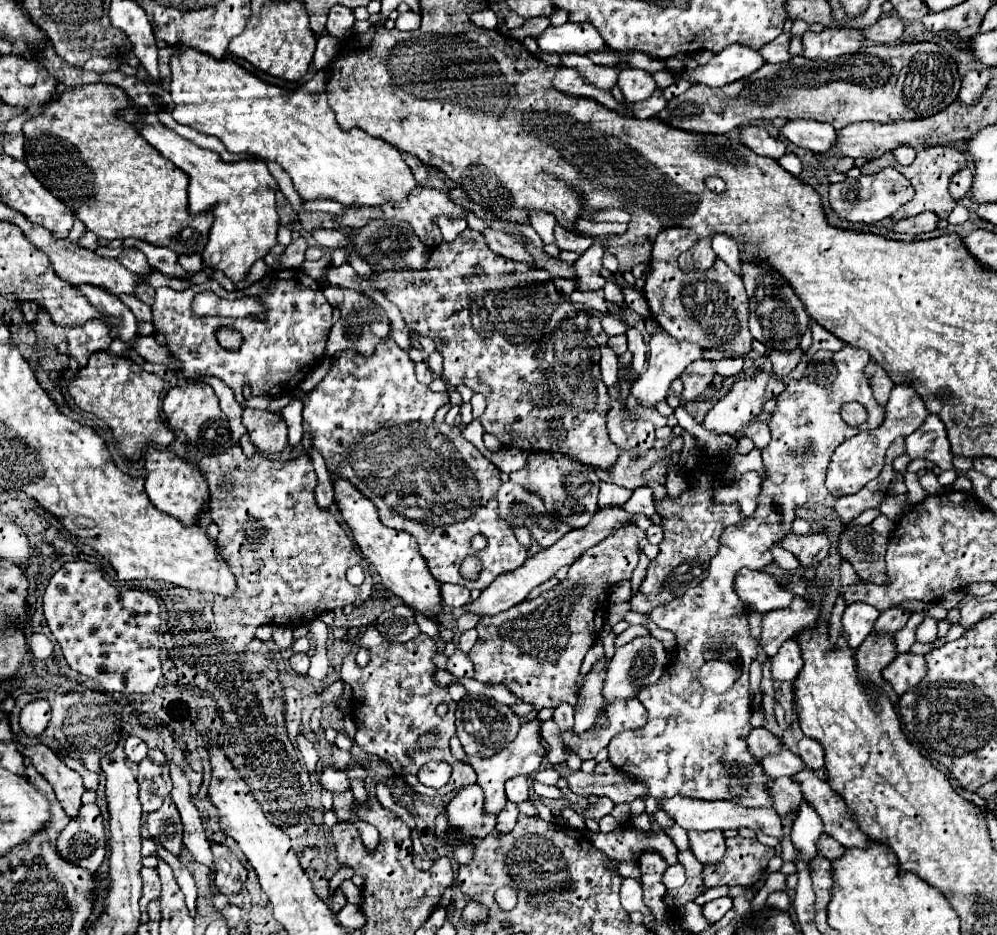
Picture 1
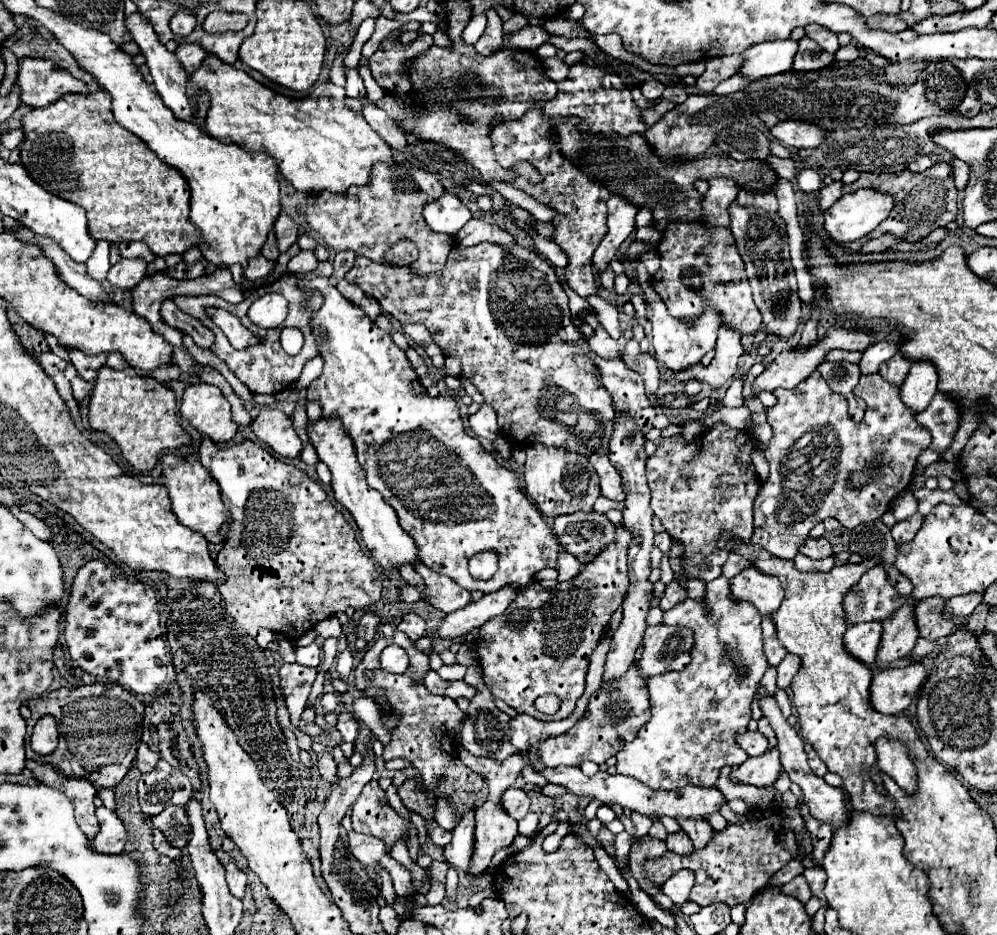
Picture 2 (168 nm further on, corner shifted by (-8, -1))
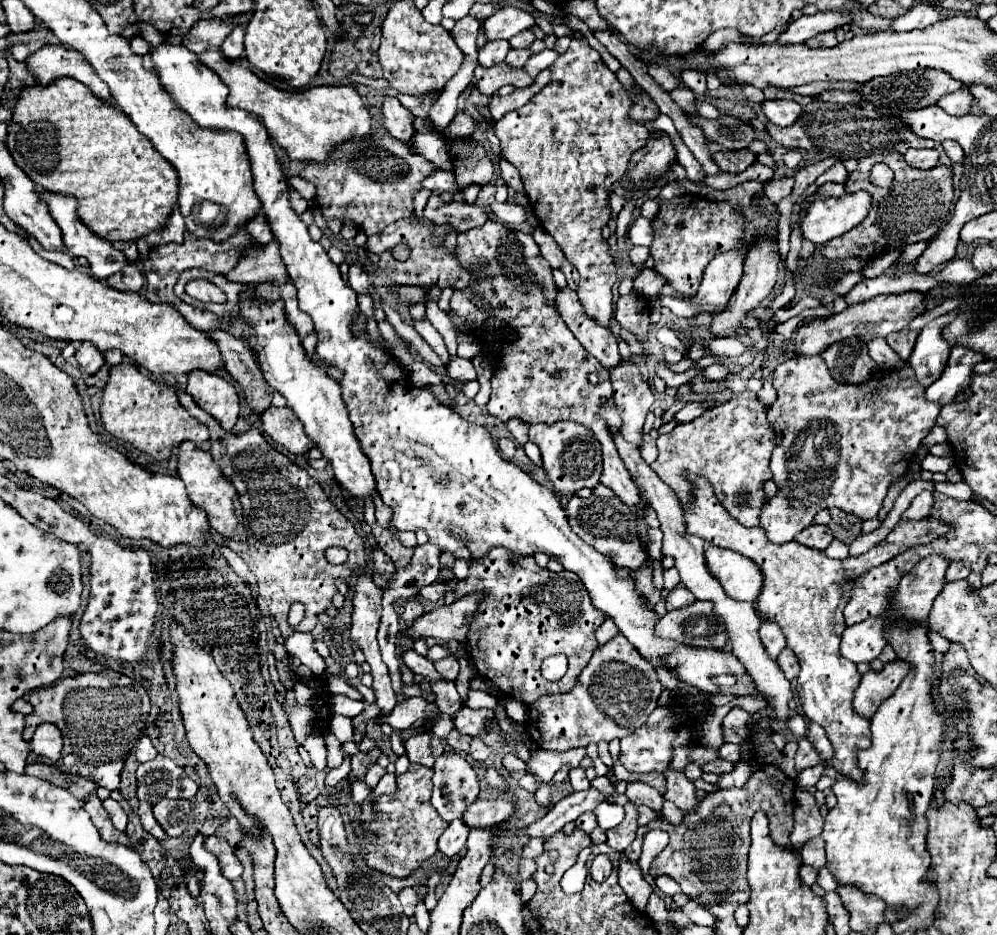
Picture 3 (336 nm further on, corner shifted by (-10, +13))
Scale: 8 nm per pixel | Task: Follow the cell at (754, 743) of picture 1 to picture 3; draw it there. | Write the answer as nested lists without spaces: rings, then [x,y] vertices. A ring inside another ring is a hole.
[[[733,708],[733,710],[723,718],[723,726],[725,726],[725,728],[741,728],[741,726],[747,724],[749,716],[751,716],[751,714],[745,712],[745,710],[741,710],[741,708]]]

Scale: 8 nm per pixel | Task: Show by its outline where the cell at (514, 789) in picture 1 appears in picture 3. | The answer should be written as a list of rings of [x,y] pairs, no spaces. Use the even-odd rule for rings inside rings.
[[[509,794],[497,796],[495,800],[475,800],[463,814],[463,824],[467,828],[491,828],[507,820],[515,810],[515,802]]]

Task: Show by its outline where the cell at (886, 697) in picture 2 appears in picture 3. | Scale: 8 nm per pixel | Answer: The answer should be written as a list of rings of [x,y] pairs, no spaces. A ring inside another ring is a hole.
[[[899,660],[887,664],[881,672],[869,670],[861,678],[859,688],[855,690],[855,698],[853,698],[855,712],[863,718],[871,718],[875,714],[875,710],[879,708],[879,704],[897,690],[897,686],[901,684],[903,676],[907,676],[909,670],[911,670],[911,666],[907,666],[907,662],[899,662]]]

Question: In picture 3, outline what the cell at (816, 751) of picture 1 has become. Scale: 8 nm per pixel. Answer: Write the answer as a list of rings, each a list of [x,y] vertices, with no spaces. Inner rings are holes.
[[[801,738],[801,740],[799,740],[799,750],[797,750],[797,754],[795,754],[795,768],[797,768],[797,774],[803,772],[805,768],[817,766],[817,764],[819,764],[817,750],[811,746],[811,742],[807,742],[807,738]]]

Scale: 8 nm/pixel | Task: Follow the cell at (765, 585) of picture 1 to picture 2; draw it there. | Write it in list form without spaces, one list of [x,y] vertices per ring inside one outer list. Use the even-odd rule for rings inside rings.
[[[753,566],[739,572],[731,580],[731,592],[735,600],[751,602],[761,616],[771,616],[783,600],[783,588],[779,580],[759,572]]]

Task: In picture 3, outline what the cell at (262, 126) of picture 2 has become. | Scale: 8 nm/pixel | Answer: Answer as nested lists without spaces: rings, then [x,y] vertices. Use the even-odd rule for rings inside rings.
[[[219,50],[201,52],[199,60],[207,68],[215,70],[229,86],[229,106],[257,114],[263,120],[269,136],[281,148],[285,148],[293,160],[323,162],[329,158],[335,146],[355,136],[363,138],[371,130],[369,110],[363,106],[363,100],[353,86],[317,86],[305,92],[285,92],[263,82],[251,70],[225,60]]]

